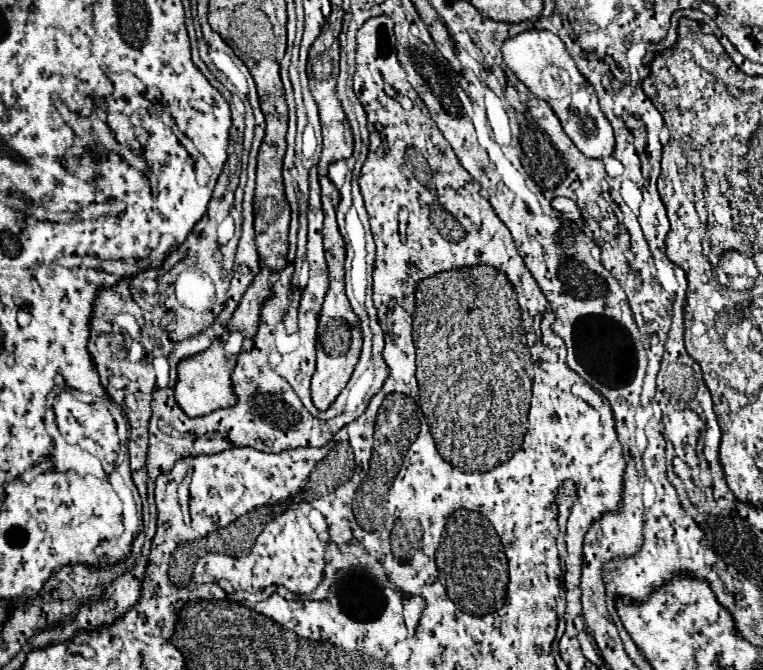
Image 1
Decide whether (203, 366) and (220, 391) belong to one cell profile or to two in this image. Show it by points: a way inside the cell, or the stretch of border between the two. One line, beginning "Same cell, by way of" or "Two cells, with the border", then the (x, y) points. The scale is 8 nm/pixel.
Same cell, by way of (207, 379)

